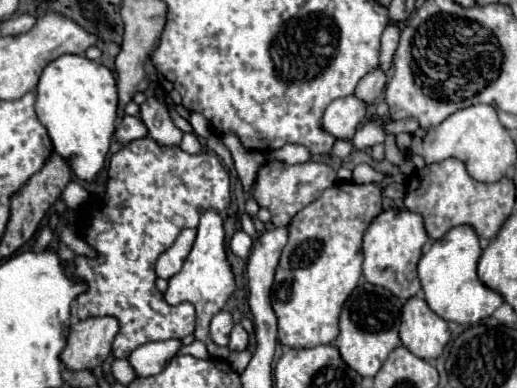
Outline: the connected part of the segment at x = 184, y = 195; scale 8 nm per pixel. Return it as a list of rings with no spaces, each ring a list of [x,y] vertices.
[[[150,136],[132,140],[110,158],[108,186],[102,206],[80,208],[76,232],[98,250],[96,258],[72,260],[72,276],[88,282],[88,292],[76,298],[78,320],[114,316],[122,334],[122,358],[152,340],[184,338],[194,332],[192,304],[170,306],[156,288],[154,264],[184,228],[196,228],[204,210],[226,210],[230,178],[214,154],[188,154],[180,146],[160,146]]]

